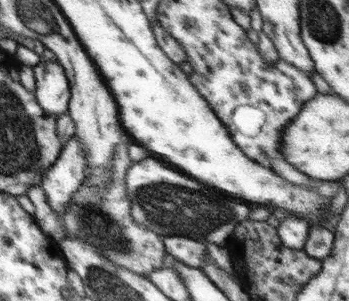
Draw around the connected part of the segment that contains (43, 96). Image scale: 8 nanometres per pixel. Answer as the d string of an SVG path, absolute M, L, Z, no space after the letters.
M59 61L36 62L38 99L49 114L59 117L70 112L72 86L67 69Z

